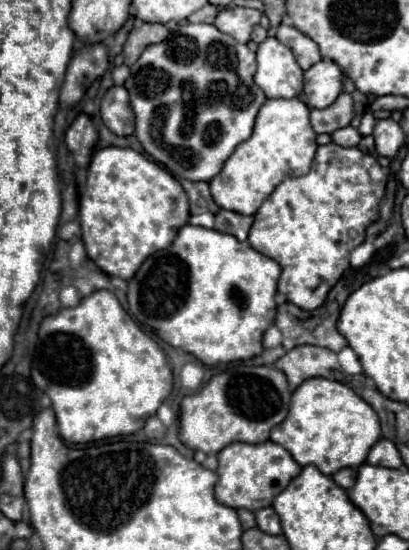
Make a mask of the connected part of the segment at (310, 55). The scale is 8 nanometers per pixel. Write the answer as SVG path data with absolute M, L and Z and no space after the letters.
M282 23L282 25L278 27L278 31L276 31L276 39L282 41L286 47L292 49L294 59L296 59L296 63L298 63L302 69L308 69L310 65L314 65L314 63L318 63L318 61L322 59L318 45L316 45L310 37L306 37L306 35L300 33L298 29L294 29L292 25Z

